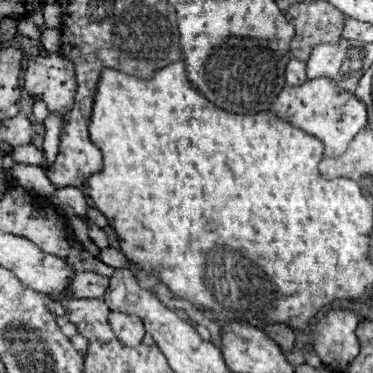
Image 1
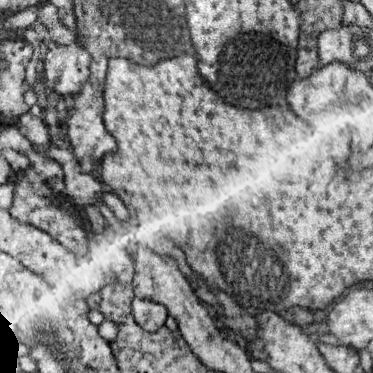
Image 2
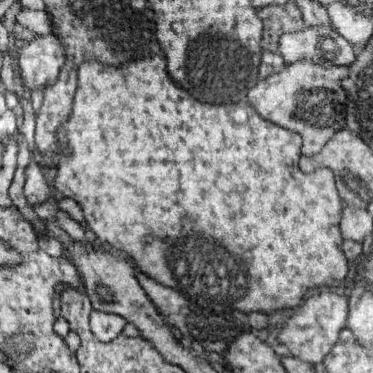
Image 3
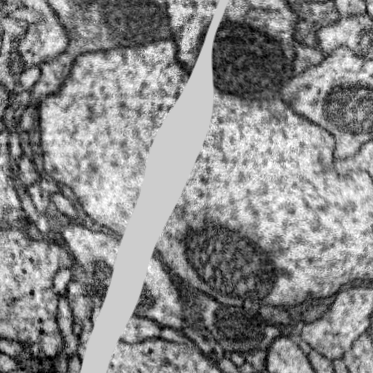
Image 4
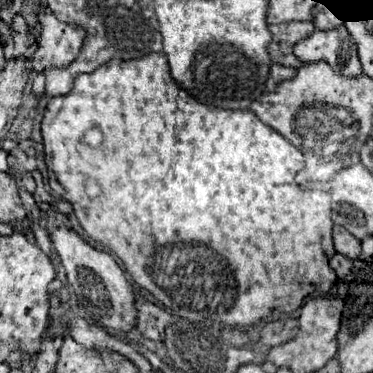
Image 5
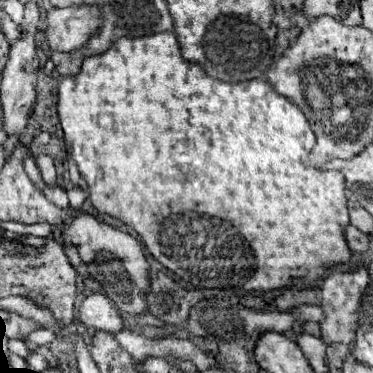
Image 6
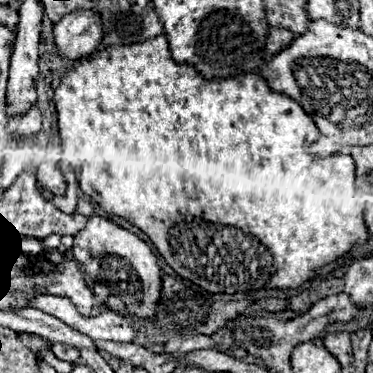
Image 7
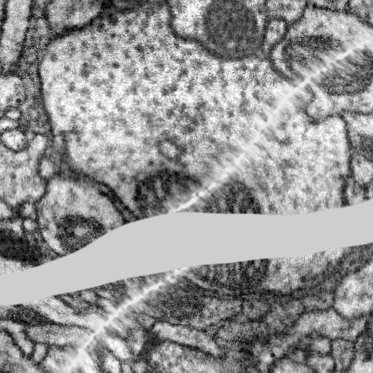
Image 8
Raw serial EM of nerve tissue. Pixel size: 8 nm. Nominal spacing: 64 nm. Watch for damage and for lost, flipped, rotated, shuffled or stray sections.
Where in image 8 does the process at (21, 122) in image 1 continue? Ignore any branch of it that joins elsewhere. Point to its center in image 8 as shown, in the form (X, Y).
(15, 176)

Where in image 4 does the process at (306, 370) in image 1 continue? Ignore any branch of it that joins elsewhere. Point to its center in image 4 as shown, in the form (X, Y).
(323, 366)

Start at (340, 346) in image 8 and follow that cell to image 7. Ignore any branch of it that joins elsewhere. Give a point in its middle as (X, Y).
(360, 340)

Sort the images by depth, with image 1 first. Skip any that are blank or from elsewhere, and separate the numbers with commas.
1, 2, 3, 4, 5, 6, 7, 8

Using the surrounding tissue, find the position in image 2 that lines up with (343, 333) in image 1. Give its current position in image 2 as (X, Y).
(365, 318)

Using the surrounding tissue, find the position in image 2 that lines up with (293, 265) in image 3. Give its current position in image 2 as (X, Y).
(331, 257)

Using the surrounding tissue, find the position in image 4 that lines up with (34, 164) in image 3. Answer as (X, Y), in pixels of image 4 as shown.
(25, 147)

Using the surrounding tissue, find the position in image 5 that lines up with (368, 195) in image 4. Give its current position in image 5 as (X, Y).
(323, 214)

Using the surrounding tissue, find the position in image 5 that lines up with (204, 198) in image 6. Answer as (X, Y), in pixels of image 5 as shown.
(184, 221)

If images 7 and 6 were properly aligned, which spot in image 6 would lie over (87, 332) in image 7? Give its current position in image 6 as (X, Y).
(68, 314)

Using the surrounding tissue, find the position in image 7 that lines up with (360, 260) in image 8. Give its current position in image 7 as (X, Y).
(370, 244)

